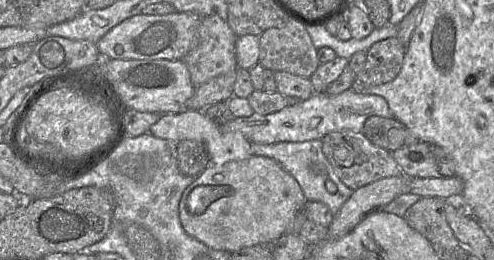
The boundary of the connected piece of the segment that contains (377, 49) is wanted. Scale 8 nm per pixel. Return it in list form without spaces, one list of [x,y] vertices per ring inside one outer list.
[[[397,37],[374,43],[367,52],[363,69],[356,75],[355,86],[376,86],[393,81],[400,73],[407,47]]]

